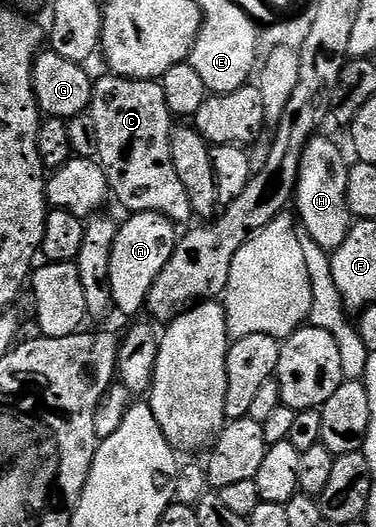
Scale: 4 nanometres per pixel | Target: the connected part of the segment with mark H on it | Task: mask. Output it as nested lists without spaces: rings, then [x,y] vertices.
[[[321,138],[310,139],[301,151],[297,169],[295,215],[300,226],[307,229],[315,244],[332,253],[343,243],[351,226],[351,216],[347,209],[347,177],[350,164],[345,163],[340,149],[331,140]]]

